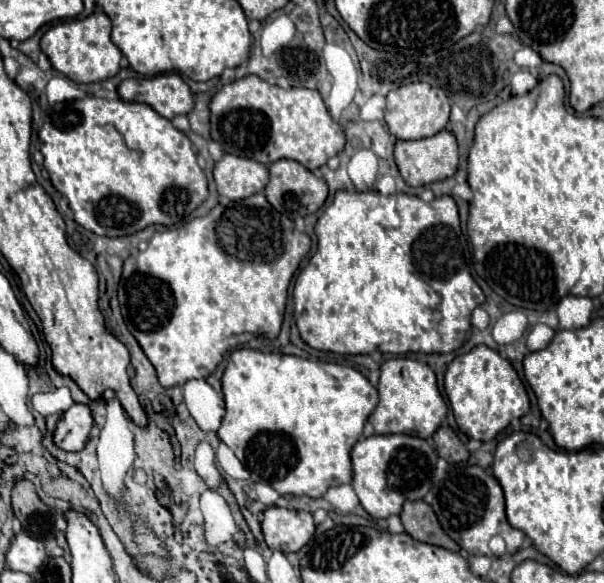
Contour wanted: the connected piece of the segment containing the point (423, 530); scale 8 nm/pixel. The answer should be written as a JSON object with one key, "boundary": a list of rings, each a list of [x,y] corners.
{"boundary":[[[423,500],[417,502],[405,502],[405,508],[401,512],[401,522],[405,526],[405,532],[411,534],[419,542],[435,544],[453,552],[459,552],[457,542],[453,542],[441,528],[435,512],[431,506]]]}

